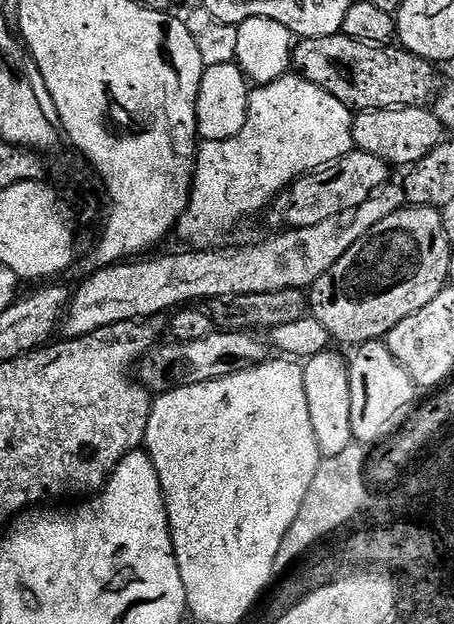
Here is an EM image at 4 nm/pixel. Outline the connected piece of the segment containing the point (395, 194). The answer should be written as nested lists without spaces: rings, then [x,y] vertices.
[[[390,182],[375,190],[375,194],[371,194],[371,198],[367,198],[367,202],[363,202],[363,206],[355,210],[343,210],[343,214],[335,214],[335,218],[319,222],[319,226],[278,231],[262,244],[249,244],[246,248],[218,246],[210,250],[185,250],[189,252],[177,252],[174,256],[157,256],[154,260],[141,258],[136,262],[118,262],[112,266],[98,267],[96,269],[98,272],[78,292],[72,293],[71,303],[63,320],[64,335],[69,338],[86,336],[95,330],[103,330],[103,326],[128,320],[157,318],[160,312],[169,314],[194,302],[220,300],[235,294],[271,294],[275,290],[296,288],[308,290],[312,288],[314,282],[323,278],[323,274],[327,274],[327,270],[331,270],[331,266],[335,266],[335,262],[339,262],[339,258],[343,258],[343,254],[347,254],[347,250],[351,250],[351,246],[355,246],[355,242],[359,242],[359,238],[375,230],[375,226],[379,226],[383,218],[391,218],[391,214],[404,207],[406,207],[404,187],[400,183]]]

